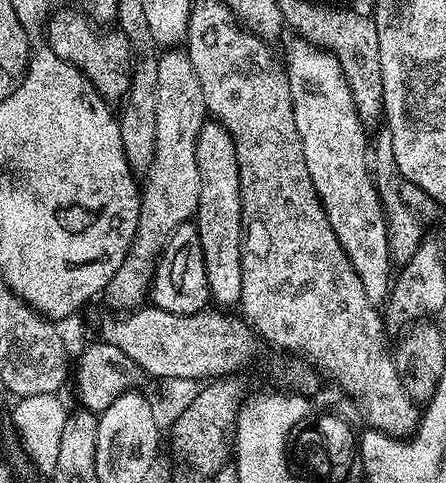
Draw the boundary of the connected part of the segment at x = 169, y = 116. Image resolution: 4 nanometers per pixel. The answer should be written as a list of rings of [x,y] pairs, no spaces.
[[[175,48],[163,52],[155,67],[157,144],[153,164],[141,186],[137,232],[121,268],[117,268],[105,291],[105,299],[115,312],[130,312],[144,305],[163,249],[174,238],[176,228],[183,222],[192,221],[199,209],[201,176],[197,172],[197,136],[209,118],[201,80],[197,80],[197,72],[193,72],[193,64],[186,53]]]

